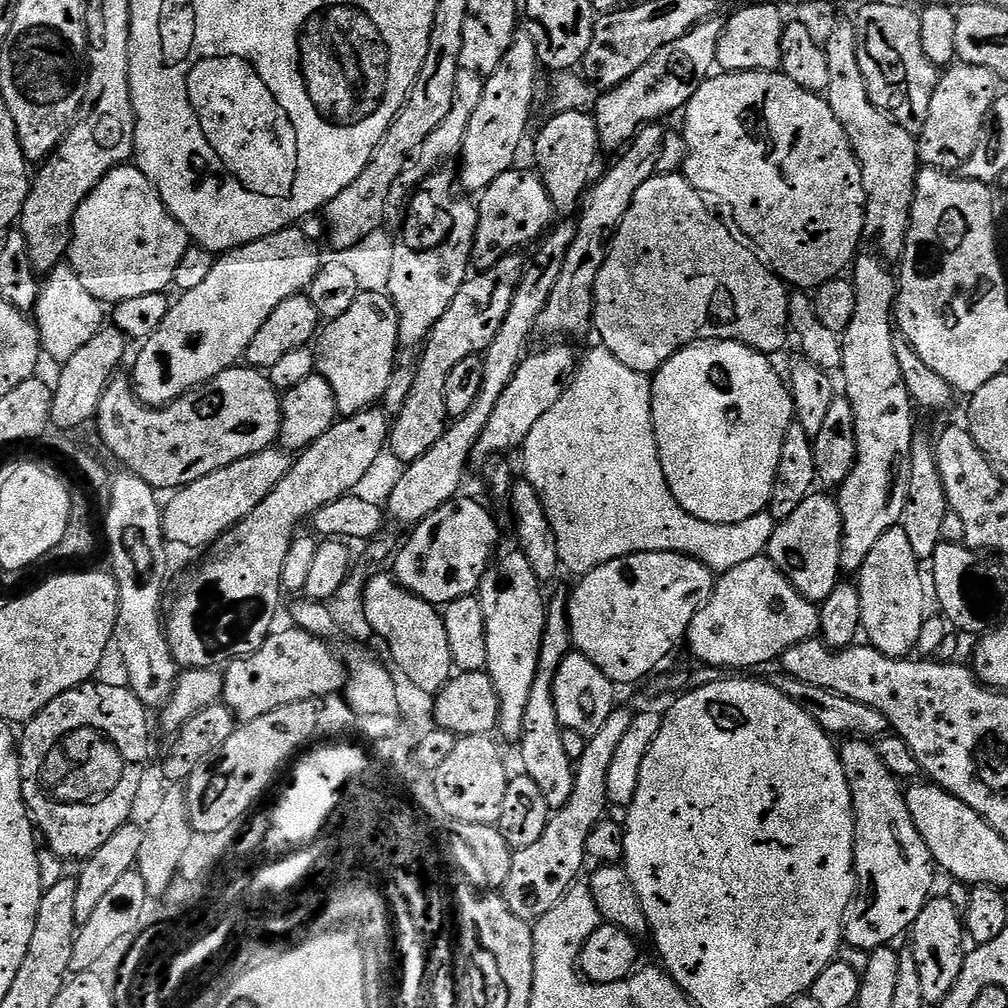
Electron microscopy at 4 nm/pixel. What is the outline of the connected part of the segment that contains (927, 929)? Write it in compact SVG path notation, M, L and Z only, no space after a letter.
M937 895L925 904L922 914L912 923L910 949L917 963L918 975L922 984L922 998L925 1005L934 1006L954 986L958 974L962 970L962 962L966 955L966 933L961 909L946 897Z

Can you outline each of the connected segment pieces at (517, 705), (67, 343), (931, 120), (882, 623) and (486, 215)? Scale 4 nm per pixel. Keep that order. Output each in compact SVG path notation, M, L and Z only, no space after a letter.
M497 547L496 555L489 564L486 574L482 578L478 589L478 599L484 615L484 633L486 634L486 654L488 663L486 671L491 676L496 693L500 699L499 735L504 735L512 742L519 741L520 732L524 729L526 718L526 701L530 699L530 686L534 686L534 678L538 670L538 654L542 646L542 634L546 626L548 610L546 607L546 592L542 589L542 582L530 570L530 562L526 562L526 554L519 547Z
M61 262L45 275L44 280L46 282L43 281L36 300L34 322L40 336L41 351L57 364L63 364L100 332L106 312L103 312L103 303L86 290L70 264Z
M956 62L947 69L948 72L939 77L936 89L930 98L930 114L926 114L926 126L918 133L916 150L920 154L921 165L929 168L942 168L945 170L958 170L968 161L970 154L974 154L974 146L978 146L980 137L985 135L984 123L994 106L998 95L998 77L982 66Z
M897 526L882 534L882 538L878 538L878 546L870 550L858 573L863 631L866 636L868 632L869 638L872 639L869 640L871 647L886 653L887 656L907 657L918 642L918 634L926 619L926 580L925 577L924 580L920 577L920 568L921 561L917 560L910 541L906 539L906 530Z
M514 166L509 172L499 176L479 197L476 210L478 226L472 247L472 264L477 269L494 266L504 256L511 256L520 250L523 244L531 245L539 241L553 227L554 205L544 179L539 171L531 167L520 167Z

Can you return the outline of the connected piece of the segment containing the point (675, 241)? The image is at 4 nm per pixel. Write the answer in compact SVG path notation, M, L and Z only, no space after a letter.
M657 174L651 176L649 180L642 182L641 188L638 189L638 194L634 194L634 202L630 202L630 210L626 210L620 227L616 229L611 237L610 247L607 249L604 258L604 265L596 279L594 332L600 335L599 343L608 348L610 354L614 354L614 358L618 358L618 362L623 362L624 365L630 366L630 370L654 374L678 350L682 350L688 344L696 343L697 340L736 340L740 344L745 344L765 354L777 352L788 344L786 342L788 336L790 337L788 319L789 289L784 281L776 275L775 271L743 239L740 239L741 241L736 240L737 233L731 227L728 229L708 209L707 203L709 204L709 201L683 174Z

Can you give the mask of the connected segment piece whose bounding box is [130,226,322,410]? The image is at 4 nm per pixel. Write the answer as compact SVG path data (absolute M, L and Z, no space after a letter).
M300 226L283 228L266 238L223 253L217 259L214 270L210 270L209 276L199 286L179 293L180 301L169 307L166 318L162 318L162 326L158 326L158 330L143 341L141 348L144 349L136 356L130 383L142 404L159 410L179 400L183 392L189 392L191 388L222 374L222 370L237 367L247 357L248 347L254 342L258 330L266 326L270 314L274 314L286 298L301 295L312 285L314 274L318 274L322 263L320 248L302 229Z

